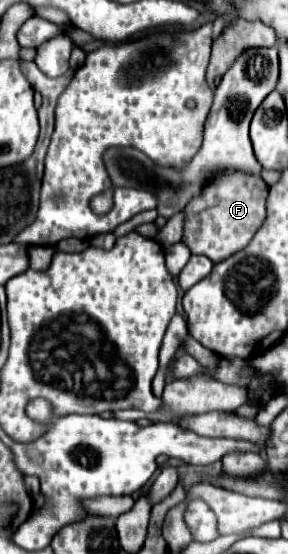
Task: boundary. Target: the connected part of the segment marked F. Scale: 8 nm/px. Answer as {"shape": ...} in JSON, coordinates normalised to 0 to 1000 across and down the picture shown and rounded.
{"shape":[[[781,310],[781,318],[753,318],[753,325],[642,375],[649,401],[635,437],[656,444],[663,458],[705,458],[733,473],[767,473],[844,451],[927,394],[927,347],[934,336],[899,318],[844,310]]]}

